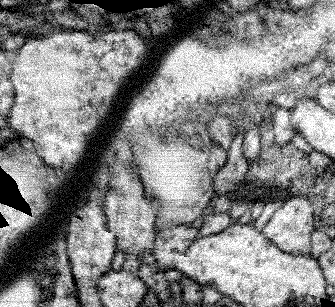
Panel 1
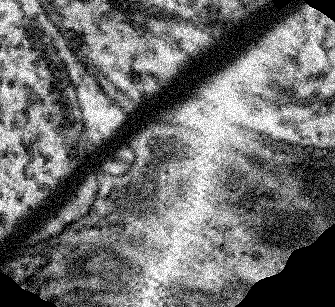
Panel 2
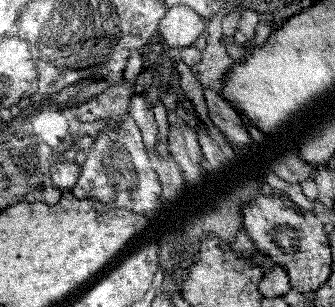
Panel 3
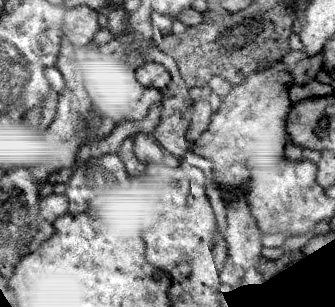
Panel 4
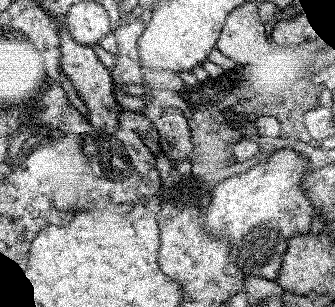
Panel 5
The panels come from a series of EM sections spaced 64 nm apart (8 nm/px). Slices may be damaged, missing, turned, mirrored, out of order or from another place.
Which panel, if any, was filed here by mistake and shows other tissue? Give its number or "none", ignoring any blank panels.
2

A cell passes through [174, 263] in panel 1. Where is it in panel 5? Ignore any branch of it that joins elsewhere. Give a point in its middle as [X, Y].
[185, 27]

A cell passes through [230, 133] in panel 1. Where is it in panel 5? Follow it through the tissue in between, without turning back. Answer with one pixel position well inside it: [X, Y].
[249, 148]

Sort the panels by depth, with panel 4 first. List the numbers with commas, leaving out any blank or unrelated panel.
4, 3, 5, 1

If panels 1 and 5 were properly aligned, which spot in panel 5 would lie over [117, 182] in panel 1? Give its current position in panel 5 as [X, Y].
[141, 133]

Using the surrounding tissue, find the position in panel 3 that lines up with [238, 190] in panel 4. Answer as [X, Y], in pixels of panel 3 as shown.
[183, 242]

